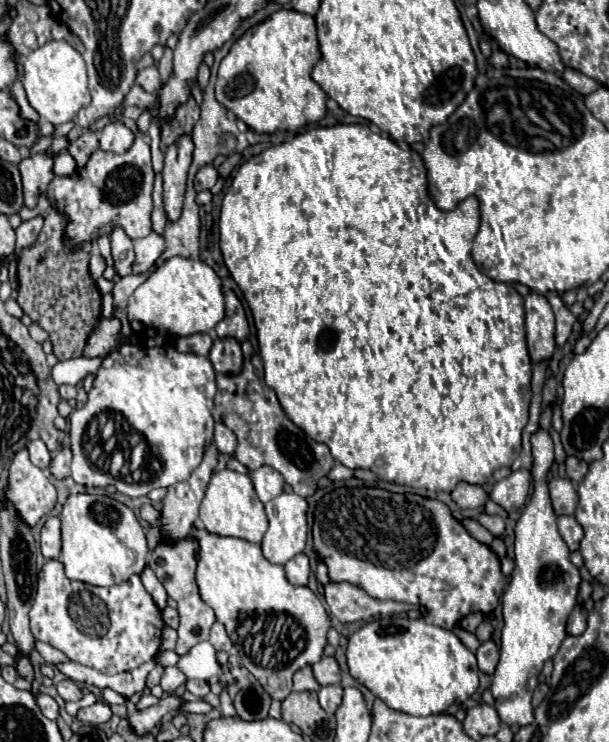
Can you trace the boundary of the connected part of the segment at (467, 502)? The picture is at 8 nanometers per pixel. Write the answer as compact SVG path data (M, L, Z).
M458 483L450 497L460 509L478 509L484 507L484 503L488 501L488 493L484 491L484 487L470 483Z

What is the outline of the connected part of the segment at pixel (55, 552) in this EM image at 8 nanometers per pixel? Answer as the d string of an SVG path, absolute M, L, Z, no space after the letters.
M48 517L40 533L40 548L46 559L58 559L61 553L61 522L58 517Z

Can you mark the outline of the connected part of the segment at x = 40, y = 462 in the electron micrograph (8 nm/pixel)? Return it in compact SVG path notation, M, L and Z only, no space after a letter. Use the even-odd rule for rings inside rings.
M36 439L36 441L30 441L28 443L28 451L30 451L30 461L40 467L40 469L46 469L50 465L50 451L48 447L44 445L42 439Z

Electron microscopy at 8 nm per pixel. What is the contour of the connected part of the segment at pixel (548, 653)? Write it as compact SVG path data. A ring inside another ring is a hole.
M544 429L532 435L532 455L534 455L534 495L524 507L522 517L516 523L516 567L512 571L510 583L502 595L502 645L500 661L492 675L490 691L494 695L496 711L506 725L530 725L534 721L532 693L538 685L538 675L546 659L554 657L560 643L566 637L566 619L576 605L580 573L570 561L570 551L556 527L556 515L546 487L546 473L554 463L552 439Z

